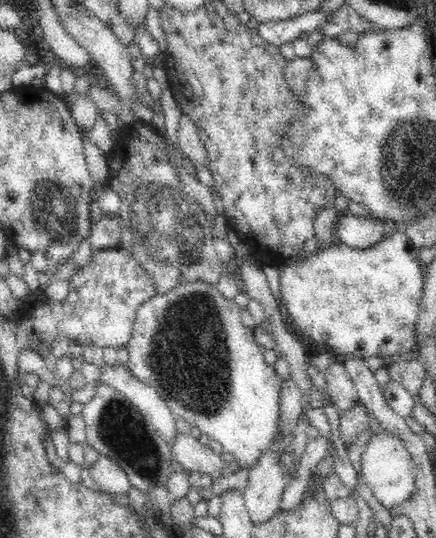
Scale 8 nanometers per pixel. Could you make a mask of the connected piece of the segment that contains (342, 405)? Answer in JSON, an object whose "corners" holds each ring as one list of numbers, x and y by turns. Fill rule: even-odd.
{"corners":[[327,353,331,359,328,368,324,371,326,377,326,389,330,394,330,402,342,416,349,411,355,402,360,401,358,391,345,366,333,361,334,353]]}

